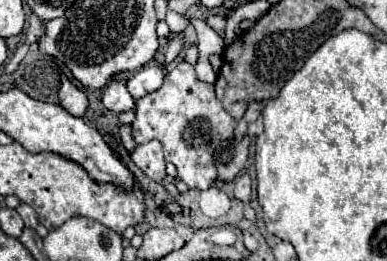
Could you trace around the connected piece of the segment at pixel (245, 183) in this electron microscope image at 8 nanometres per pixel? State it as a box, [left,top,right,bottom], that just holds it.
[233,172,251,202]

